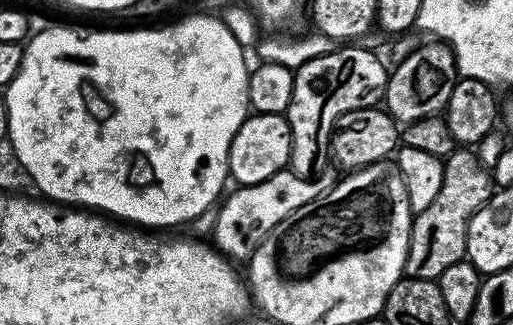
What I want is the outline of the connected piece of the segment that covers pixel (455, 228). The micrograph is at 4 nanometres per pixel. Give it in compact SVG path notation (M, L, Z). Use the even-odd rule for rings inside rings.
M475 161L464 162L461 166L451 167L450 174L460 181L460 191L457 192L452 184L445 185L443 190L438 192L438 196L434 196L434 204L430 204L430 208L419 211L412 220L412 235L408 241L408 255L406 256L406 264L404 272L407 277L417 278L423 282L436 282L442 276L442 272L446 272L446 268L450 268L450 264L461 261L466 254L466 240L468 239L468 220L472 217L474 211L483 206L488 201L494 190L494 182L490 177L487 169L481 168Z

